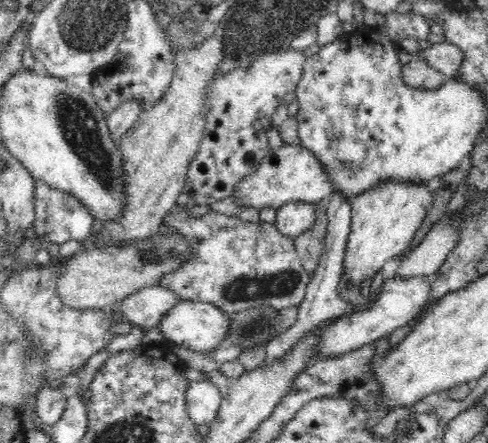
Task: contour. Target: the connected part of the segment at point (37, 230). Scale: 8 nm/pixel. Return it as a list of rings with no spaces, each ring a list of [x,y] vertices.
[[[34,178],[35,186],[35,222],[31,235],[46,240],[48,243],[64,244],[69,240],[80,242],[92,236],[95,231],[93,216],[90,211],[70,194],[50,188],[43,180]]]

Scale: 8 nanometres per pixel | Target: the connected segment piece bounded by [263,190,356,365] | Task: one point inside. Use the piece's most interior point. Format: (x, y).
(322, 302)

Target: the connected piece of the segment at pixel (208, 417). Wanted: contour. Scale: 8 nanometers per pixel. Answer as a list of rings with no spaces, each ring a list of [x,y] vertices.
[[[210,380],[190,382],[186,390],[186,412],[197,426],[210,425],[216,420],[221,405],[221,392]]]

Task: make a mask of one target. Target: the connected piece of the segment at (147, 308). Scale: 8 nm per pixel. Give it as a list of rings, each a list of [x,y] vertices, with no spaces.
[[[148,286],[126,296],[118,309],[123,319],[133,326],[149,329],[158,327],[163,316],[174,308],[181,298],[174,291],[160,286]]]

